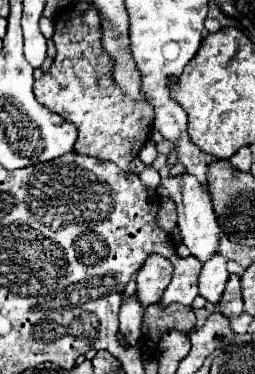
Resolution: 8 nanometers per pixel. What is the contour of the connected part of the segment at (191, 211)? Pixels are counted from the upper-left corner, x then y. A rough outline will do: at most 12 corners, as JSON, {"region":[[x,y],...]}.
{"region":[[192,176],[161,179],[178,228],[202,264],[220,246],[208,190]]}

